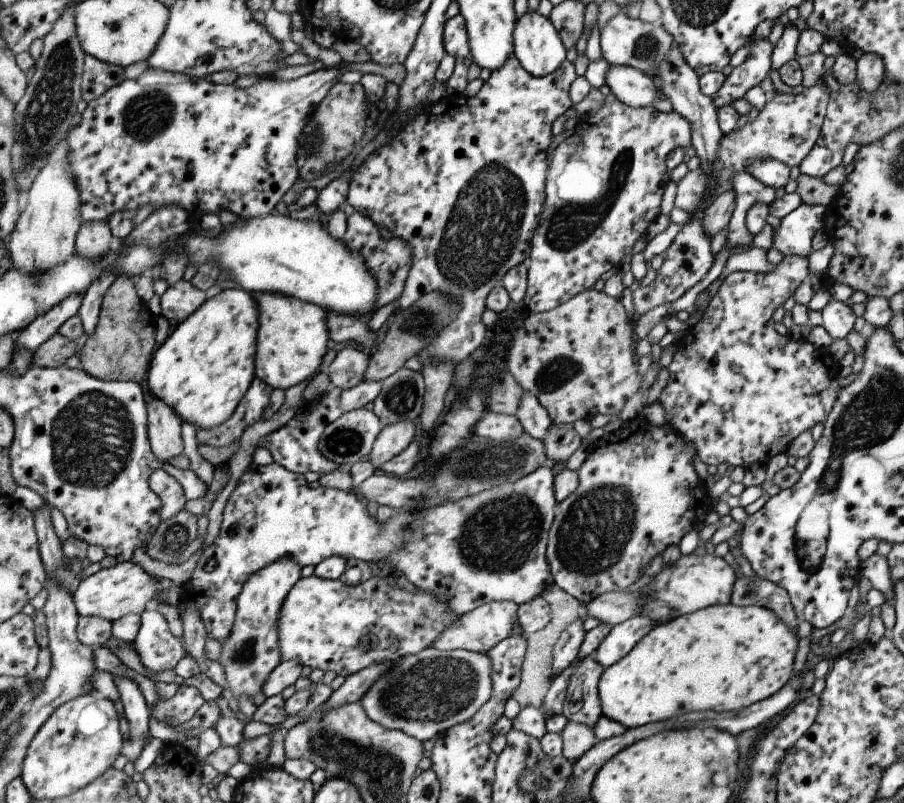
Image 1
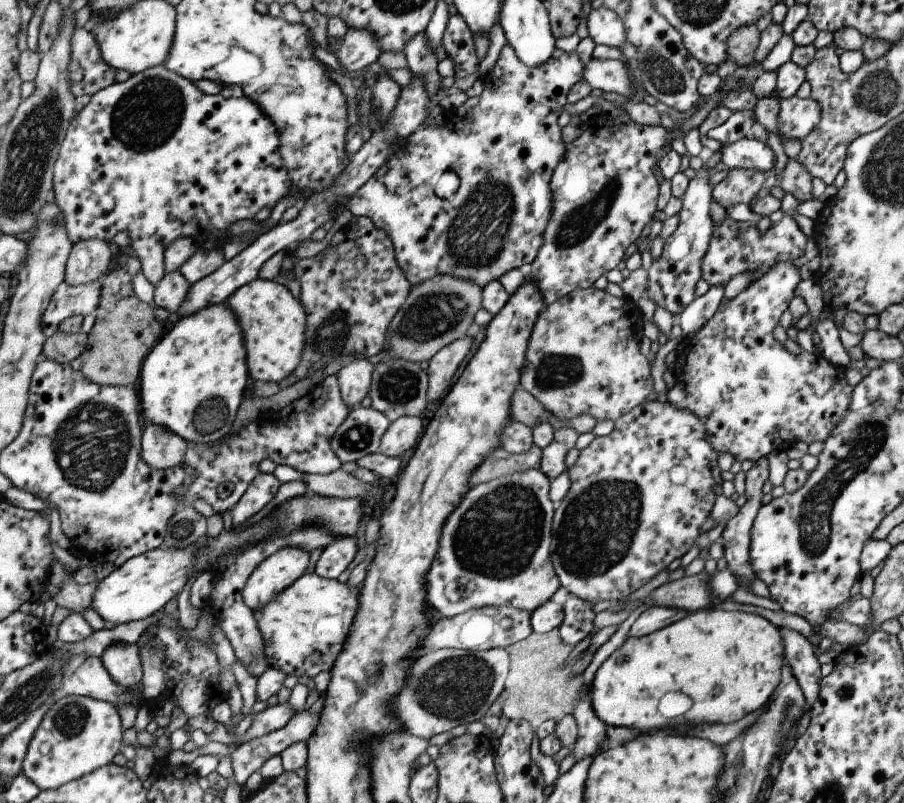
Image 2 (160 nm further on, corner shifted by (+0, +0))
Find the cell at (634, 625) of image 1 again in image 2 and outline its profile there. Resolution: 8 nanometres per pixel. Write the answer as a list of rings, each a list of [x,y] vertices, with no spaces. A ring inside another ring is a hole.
[[[651,605],[635,618],[627,637],[640,637],[659,630],[672,622],[685,618],[691,612],[669,607]]]

